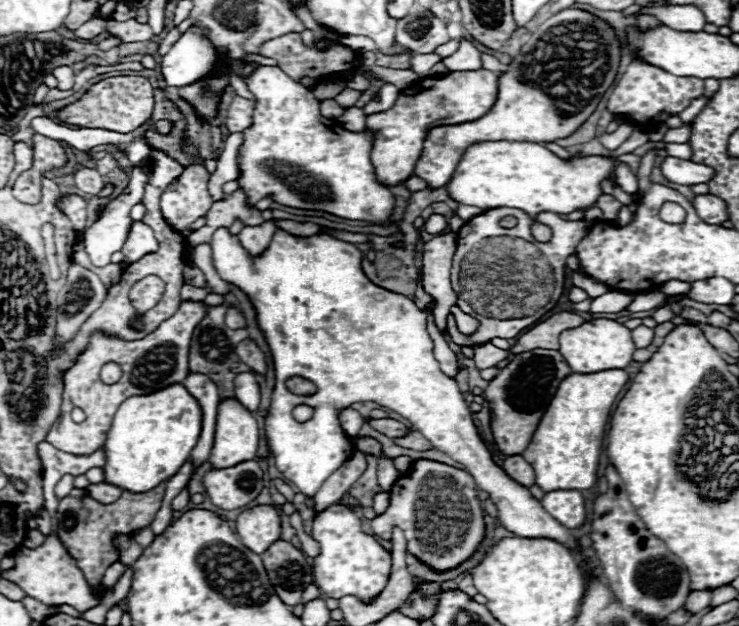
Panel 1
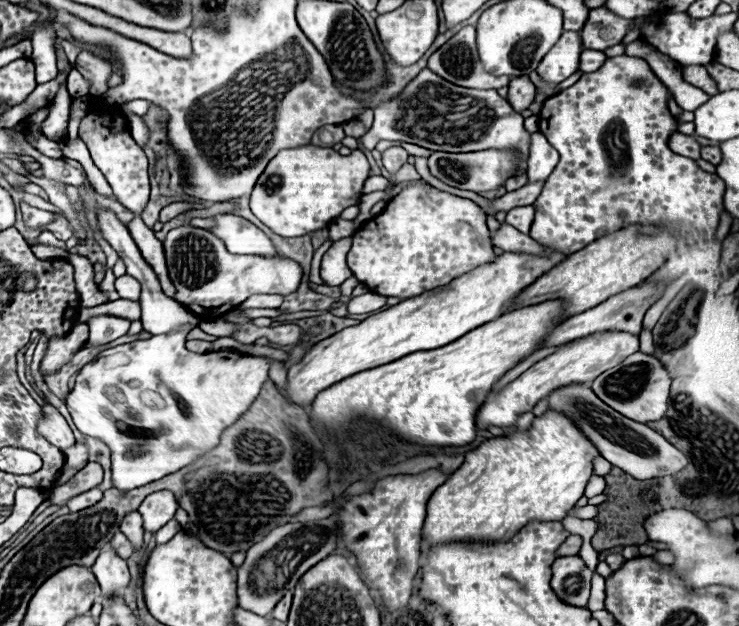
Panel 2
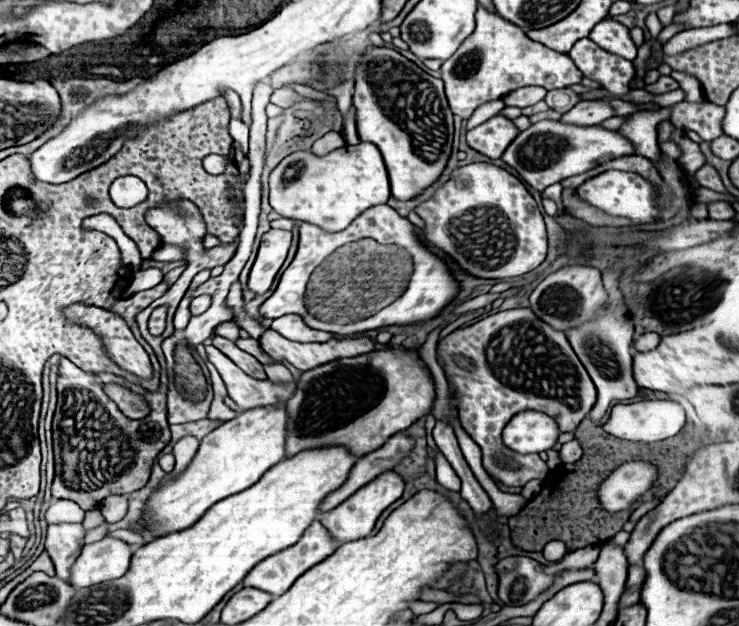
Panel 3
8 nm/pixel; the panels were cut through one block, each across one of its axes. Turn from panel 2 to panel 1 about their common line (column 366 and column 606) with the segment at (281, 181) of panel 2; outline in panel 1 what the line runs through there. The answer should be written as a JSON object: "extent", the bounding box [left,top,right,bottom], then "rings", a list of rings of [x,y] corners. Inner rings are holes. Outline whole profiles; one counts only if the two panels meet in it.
{"extent":[446,142,612,216],"rings":[[[480,142],[466,148],[446,190],[452,200],[482,210],[508,206],[520,208],[530,216],[540,212],[570,214],[598,200],[602,194],[600,182],[610,178],[610,170],[612,162],[600,156],[574,158],[566,162],[548,148],[532,142]]]}

